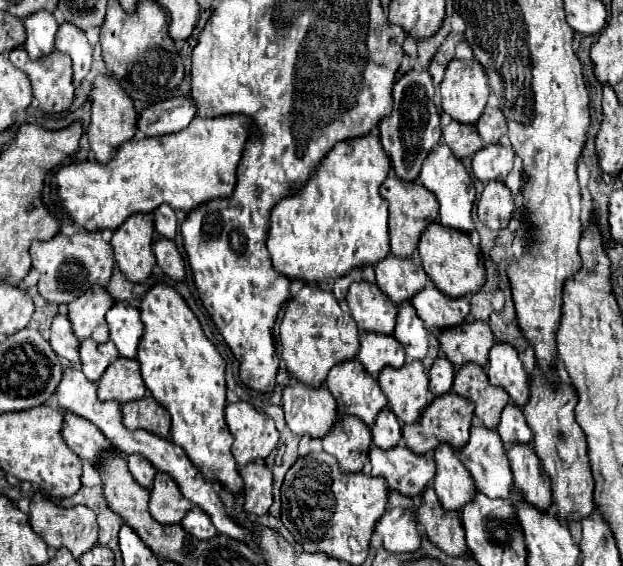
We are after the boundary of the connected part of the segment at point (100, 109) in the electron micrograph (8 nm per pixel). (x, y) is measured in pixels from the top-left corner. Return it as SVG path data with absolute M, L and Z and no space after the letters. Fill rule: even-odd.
M100 74L96 76L94 82L94 90L92 90L92 120L90 126L86 130L88 134L88 142L90 142L90 150L94 152L94 158L100 164L108 164L118 148L132 140L136 134L136 110L134 104L130 100L130 96L126 96L126 92L120 88L120 82L116 78L112 78L110 74Z

